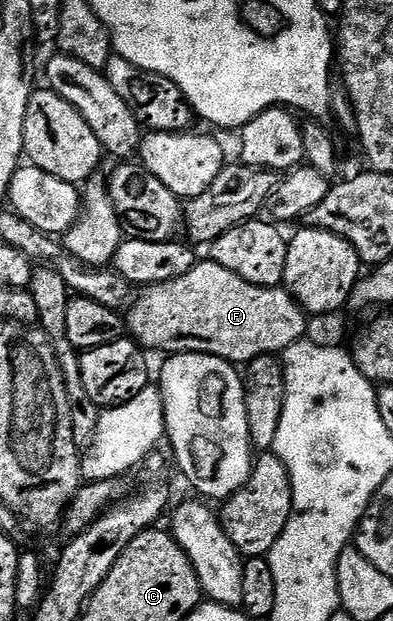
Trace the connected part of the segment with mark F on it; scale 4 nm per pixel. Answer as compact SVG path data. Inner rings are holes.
M209 258L200 259L181 278L148 284L140 292L143 293L140 296L138 293L126 309L126 331L144 349L156 348L162 354L200 352L228 360L232 366L246 366L258 356L282 354L286 348L308 335L308 313L300 308L299 303L286 290L282 287L262 288L246 284L244 280L237 278L237 274L225 270L225 266L217 266L217 262Z

